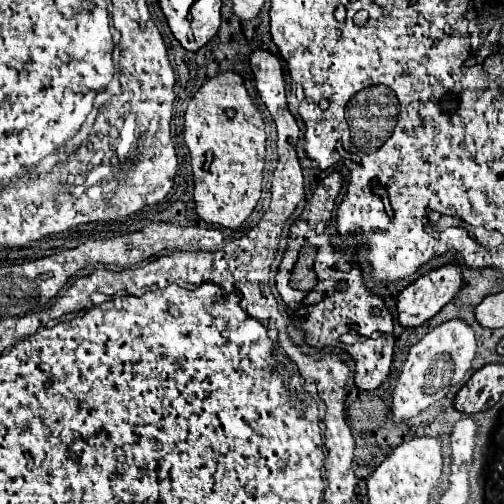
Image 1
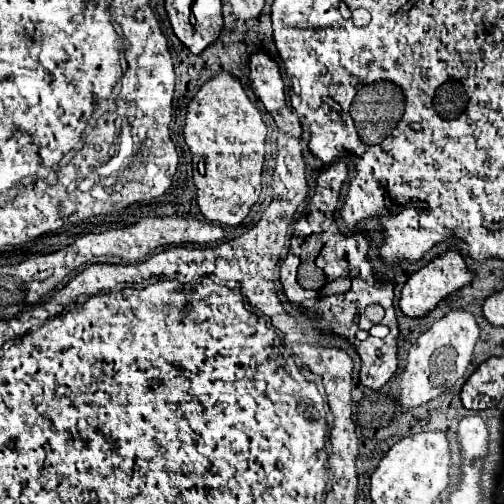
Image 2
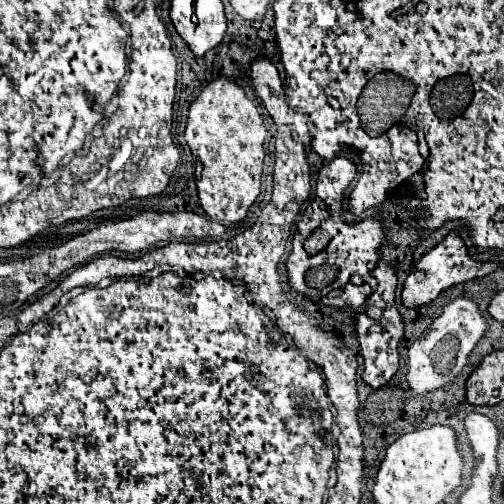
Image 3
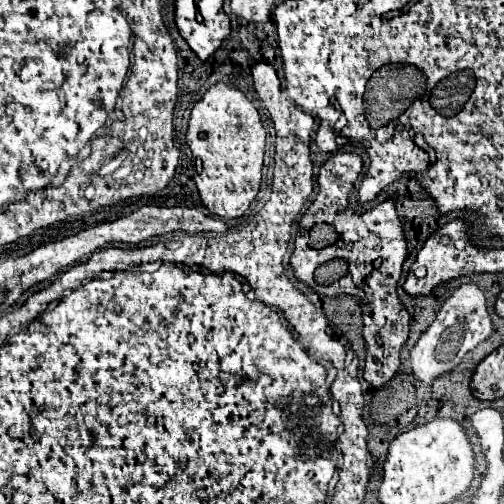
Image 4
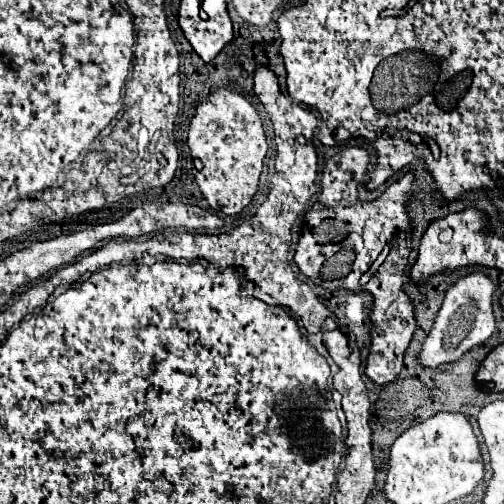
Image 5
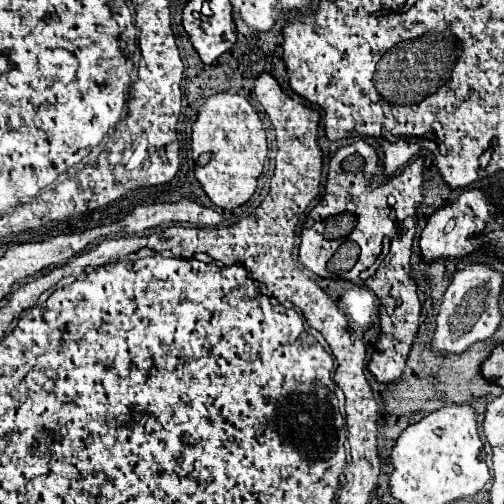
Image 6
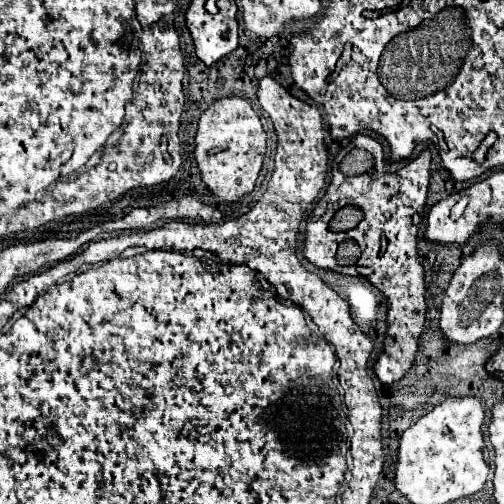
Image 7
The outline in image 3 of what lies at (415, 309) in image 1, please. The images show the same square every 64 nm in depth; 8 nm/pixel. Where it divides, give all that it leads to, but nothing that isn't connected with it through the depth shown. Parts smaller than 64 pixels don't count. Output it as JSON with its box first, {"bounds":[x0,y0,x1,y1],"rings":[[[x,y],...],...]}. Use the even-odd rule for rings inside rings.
{"bounds":[402,234,496,308],"rings":[[[450,234],[446,240],[442,240],[442,244],[438,244],[430,252],[426,252],[422,256],[422,260],[416,264],[414,272],[422,272],[424,278],[418,280],[414,276],[414,272],[406,278],[404,290],[402,290],[402,304],[406,308],[422,308],[424,304],[430,304],[432,300],[436,300],[438,294],[448,290],[450,286],[464,284],[474,278],[482,278],[494,270],[496,270],[496,262],[476,262],[474,258],[468,256],[468,248],[464,246],[464,242],[456,234]]]}

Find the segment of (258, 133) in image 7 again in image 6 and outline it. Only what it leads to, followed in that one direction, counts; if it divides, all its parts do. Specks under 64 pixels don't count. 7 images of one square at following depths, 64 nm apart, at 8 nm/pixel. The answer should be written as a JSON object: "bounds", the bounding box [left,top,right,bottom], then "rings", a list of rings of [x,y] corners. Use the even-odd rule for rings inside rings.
{"bounds":[191,92,277,210],"rings":[[[218,92],[204,102],[196,122],[192,124],[191,146],[194,161],[202,156],[208,156],[204,166],[195,165],[194,176],[202,184],[212,204],[216,204],[222,210],[232,210],[236,206],[246,204],[256,190],[256,208],[260,205],[269,192],[270,180],[275,169],[277,149],[271,150],[271,144],[275,144],[277,148],[276,133],[257,98],[256,110],[244,96],[230,92]],[[207,152],[212,154],[204,154]]]}

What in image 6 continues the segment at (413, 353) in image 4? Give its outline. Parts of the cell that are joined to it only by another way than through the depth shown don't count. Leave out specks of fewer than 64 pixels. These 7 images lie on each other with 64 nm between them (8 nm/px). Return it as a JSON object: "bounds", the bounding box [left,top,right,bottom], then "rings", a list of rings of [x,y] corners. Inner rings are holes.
{"bounds":[432,264,502,356],"rings":[[[470,264],[464,270],[456,272],[452,284],[444,292],[444,300],[436,318],[436,330],[432,338],[432,352],[436,356],[462,354],[468,346],[490,338],[500,324],[498,294],[502,288],[502,274],[490,270],[484,264]]]}

